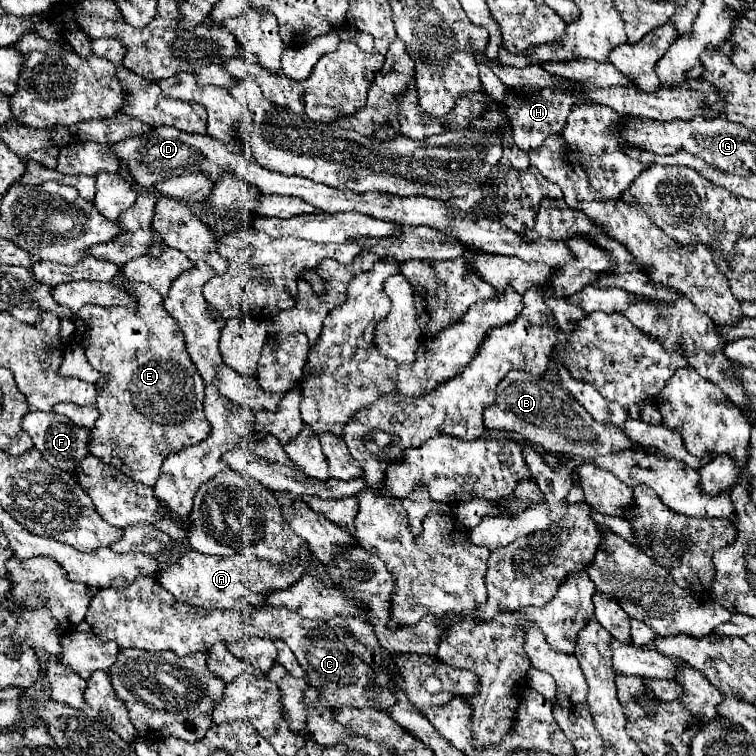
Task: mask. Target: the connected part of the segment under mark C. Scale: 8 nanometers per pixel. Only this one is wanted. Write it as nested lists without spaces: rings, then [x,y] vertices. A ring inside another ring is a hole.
[[[250,593],[246,599],[242,597],[234,609],[246,615],[246,633],[262,639],[282,639],[294,653],[300,667],[306,671],[306,681],[310,687],[316,687],[320,691],[320,697],[326,699],[332,707],[378,707],[378,709],[390,709],[396,703],[396,697],[390,691],[380,691],[374,701],[368,701],[368,687],[372,687],[374,671],[368,667],[362,659],[352,655],[346,645],[340,641],[336,631],[328,627],[324,621],[314,621],[300,617],[298,613],[292,613],[288,609],[264,609],[268,601],[268,593]]]

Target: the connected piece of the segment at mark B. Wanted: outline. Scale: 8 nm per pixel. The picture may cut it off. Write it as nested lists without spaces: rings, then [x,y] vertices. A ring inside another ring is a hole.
[[[552,363],[550,369],[538,377],[526,371],[510,371],[498,385],[498,403],[484,413],[484,425],[490,431],[516,433],[528,443],[540,445],[548,453],[566,453],[574,463],[632,447],[622,429],[604,427],[582,409],[582,405],[564,389],[560,373]]]

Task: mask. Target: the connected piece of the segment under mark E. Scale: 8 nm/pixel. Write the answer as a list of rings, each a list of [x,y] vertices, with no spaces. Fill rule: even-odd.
[[[116,275],[114,277],[114,283],[128,289],[128,291],[136,291],[138,293],[138,309],[128,309],[128,307],[98,307],[98,305],[84,305],[76,317],[74,317],[74,335],[72,335],[72,343],[82,347],[84,353],[86,353],[86,359],[88,363],[92,365],[92,369],[96,369],[104,379],[96,385],[98,389],[98,397],[96,397],[96,405],[100,409],[100,419],[96,421],[92,433],[94,433],[94,439],[90,443],[90,453],[100,457],[100,461],[116,467],[118,471],[122,471],[124,475],[132,477],[134,481],[140,481],[144,485],[154,485],[156,479],[160,477],[160,467],[164,463],[164,459],[170,455],[170,453],[180,453],[182,449],[186,449],[186,445],[198,445],[200,441],[204,441],[210,433],[210,423],[206,421],[204,417],[204,411],[202,411],[202,401],[204,401],[204,381],[196,369],[196,365],[192,363],[192,359],[188,357],[188,351],[186,351],[186,343],[184,343],[184,335],[180,331],[180,327],[176,325],[176,321],[172,317],[168,317],[168,311],[164,309],[162,305],[162,297],[156,289],[144,285],[144,283],[130,283],[126,281],[122,275]]]

